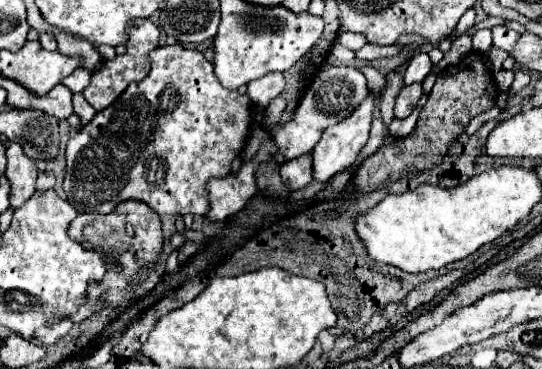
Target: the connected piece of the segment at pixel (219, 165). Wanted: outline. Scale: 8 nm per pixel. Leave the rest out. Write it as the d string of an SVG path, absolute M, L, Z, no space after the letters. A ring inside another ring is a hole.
M168 45L168 47L158 47L152 51L150 55L150 61L152 61L152 71L146 79L142 79L140 83L132 83L118 99L114 105L106 107L104 111L98 111L92 119L90 125L82 127L78 131L78 135L74 135L70 141L68 141L68 147L66 147L66 163L68 163L68 169L66 169L66 177L64 177L64 193L68 197L68 203L72 207L76 207L80 213L100 213L100 215L108 215L118 203L122 201L128 201L128 199L136 199L136 201L142 201L146 203L150 209L154 209L158 215L186 215L186 213L192 213L192 215L204 215L208 211L208 197L206 197L206 183L212 179L212 177L226 177L230 173L230 163L236 155L240 155L246 139L248 139L248 131L250 131L250 121L252 121L252 111L254 111L254 105L252 101L248 99L248 95L240 95L238 91L230 91L230 89L224 89L220 85L220 81L216 81L216 75L214 75L214 67L212 63L200 53L200 51L188 51L184 49L182 45Z

